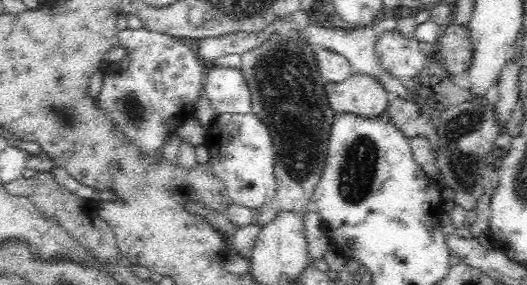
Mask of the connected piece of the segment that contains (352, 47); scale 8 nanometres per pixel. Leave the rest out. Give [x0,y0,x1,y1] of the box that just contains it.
[303,18,413,102]

